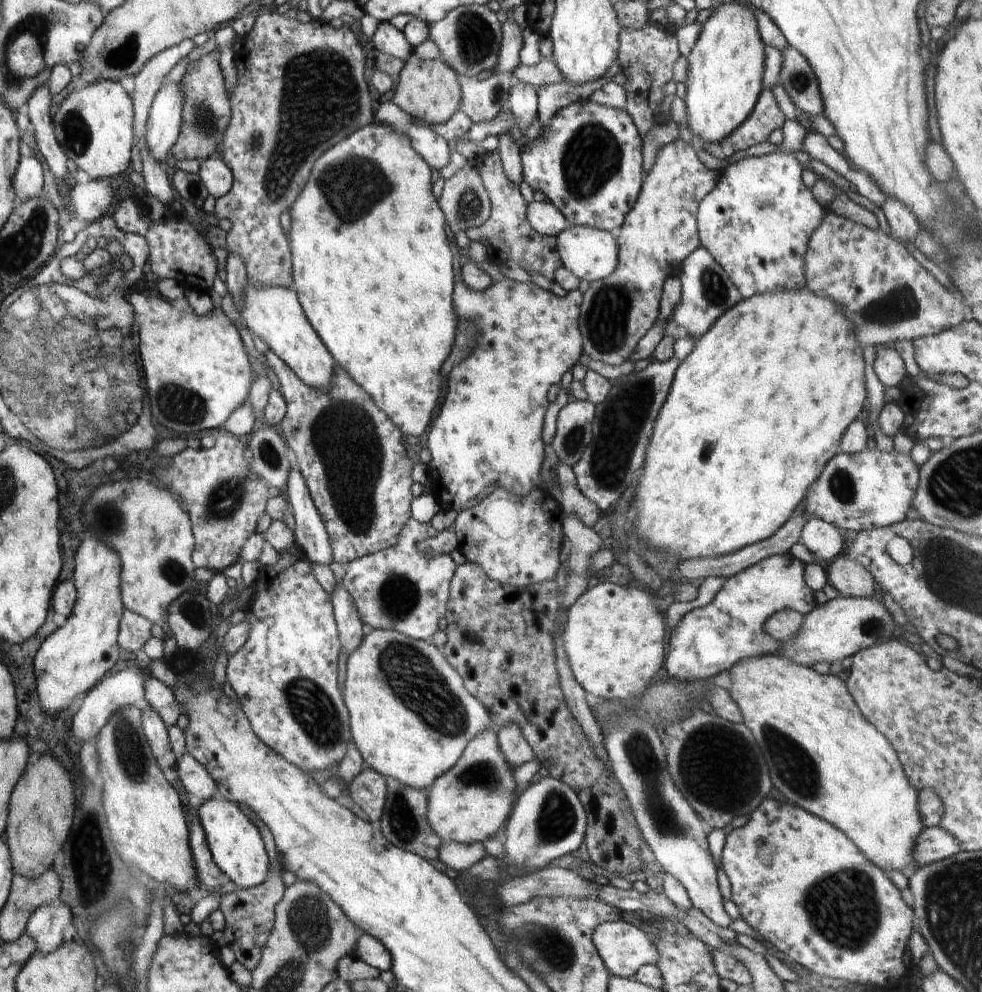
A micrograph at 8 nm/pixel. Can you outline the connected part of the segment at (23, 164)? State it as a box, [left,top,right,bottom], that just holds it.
[15,156,43,201]

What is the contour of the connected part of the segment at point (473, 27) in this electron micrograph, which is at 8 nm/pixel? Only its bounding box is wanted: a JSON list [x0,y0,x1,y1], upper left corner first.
[428,5,503,81]

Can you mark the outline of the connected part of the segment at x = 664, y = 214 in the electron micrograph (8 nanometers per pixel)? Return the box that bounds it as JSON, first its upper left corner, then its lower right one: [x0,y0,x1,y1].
[577,138,722,366]

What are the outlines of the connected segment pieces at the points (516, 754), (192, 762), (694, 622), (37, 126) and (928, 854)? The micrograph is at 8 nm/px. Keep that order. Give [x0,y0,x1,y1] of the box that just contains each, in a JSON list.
[[497,723,535,772],[177,752,218,803],[664,551,818,681],[24,82,69,180],[908,826,962,870]]

